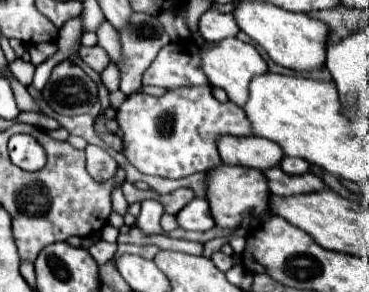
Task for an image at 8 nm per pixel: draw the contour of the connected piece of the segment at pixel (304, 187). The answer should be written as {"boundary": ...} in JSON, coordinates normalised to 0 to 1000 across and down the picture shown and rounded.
{"boundary":[[[732,579],[715,599],[732,606],[732,661],[753,675],[797,675],[797,668],[856,661],[856,654],[889,647],[889,634],[851,592],[791,606],[791,599],[775,599],[764,579]]]}

